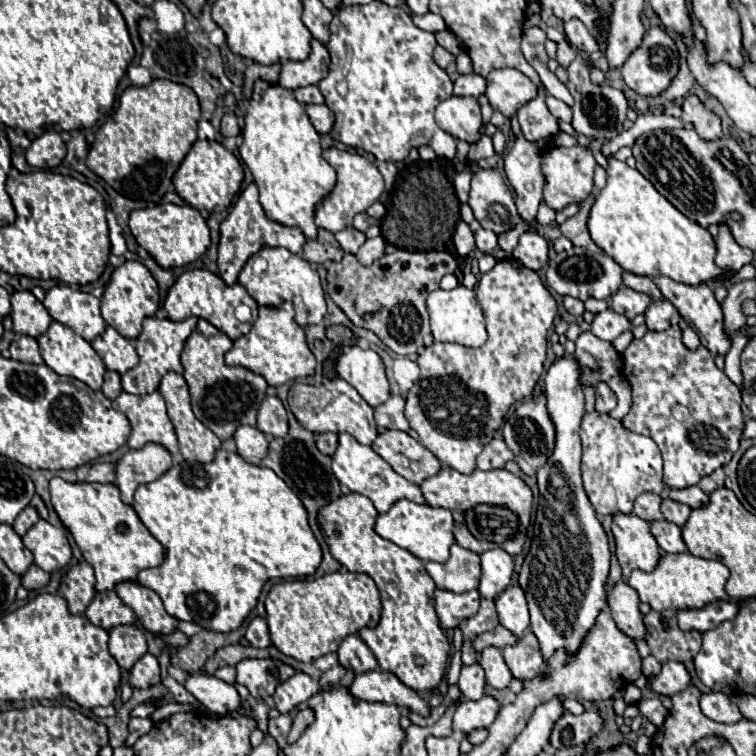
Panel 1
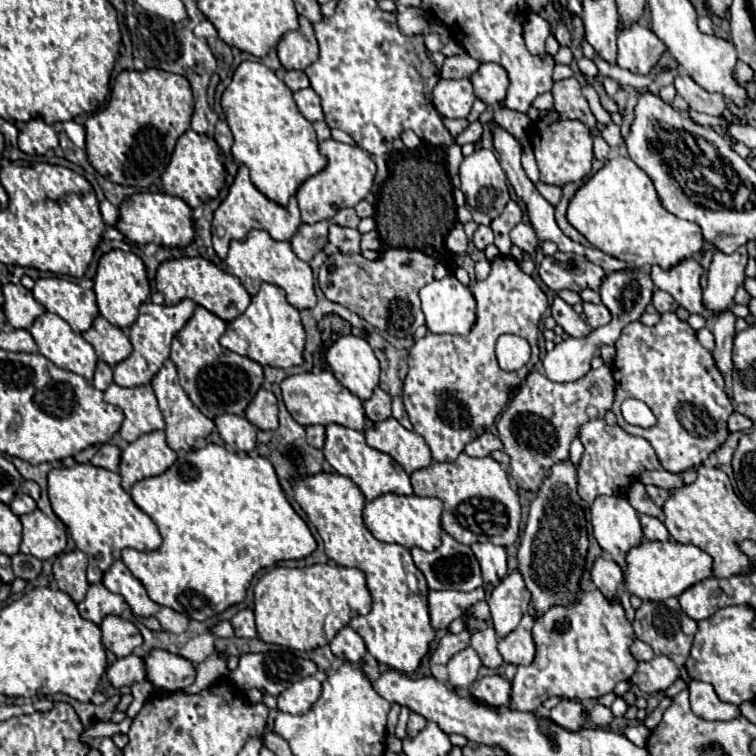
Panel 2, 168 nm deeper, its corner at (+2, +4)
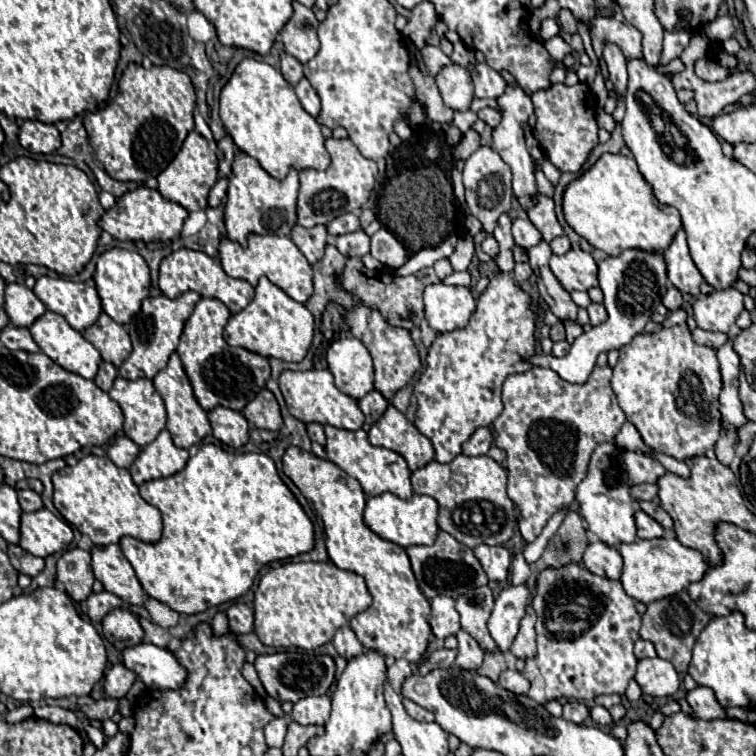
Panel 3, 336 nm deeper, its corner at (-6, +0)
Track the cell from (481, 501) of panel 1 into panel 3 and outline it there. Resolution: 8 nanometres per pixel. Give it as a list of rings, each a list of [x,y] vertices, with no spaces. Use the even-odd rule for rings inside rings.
[[[459,454],[449,464],[431,460],[411,474],[415,494],[427,494],[437,500],[437,524],[443,532],[469,548],[479,544],[505,544],[517,526],[515,504],[507,496],[507,472],[489,456],[463,456]]]

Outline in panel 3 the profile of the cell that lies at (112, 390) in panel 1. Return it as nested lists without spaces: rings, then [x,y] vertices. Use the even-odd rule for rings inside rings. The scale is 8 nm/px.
[[[101,362],[99,364],[99,370],[93,378],[93,382],[103,390],[103,392],[109,392],[109,388],[113,386],[113,380],[117,378],[117,368],[109,362]]]

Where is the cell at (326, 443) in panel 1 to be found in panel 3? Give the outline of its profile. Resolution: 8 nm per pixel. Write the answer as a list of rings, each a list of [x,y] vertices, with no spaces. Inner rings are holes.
[[[311,422],[307,424],[307,432],[309,432],[309,438],[321,446],[325,446],[325,432],[323,432],[323,426],[317,424],[317,422]]]

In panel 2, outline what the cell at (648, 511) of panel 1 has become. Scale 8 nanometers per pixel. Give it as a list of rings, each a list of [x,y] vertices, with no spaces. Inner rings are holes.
[[[633,482],[627,490],[627,500],[629,504],[639,512],[639,514],[647,514],[647,516],[655,516],[659,520],[663,520],[663,510],[659,506],[653,504],[653,500],[649,500],[649,494],[645,492],[645,486],[641,482]]]

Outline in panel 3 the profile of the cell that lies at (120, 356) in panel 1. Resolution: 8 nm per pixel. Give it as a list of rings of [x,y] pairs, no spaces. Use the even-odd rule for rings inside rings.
[[[105,312],[99,314],[93,326],[83,330],[83,336],[101,352],[101,358],[105,362],[111,362],[115,368],[119,368],[131,354],[131,340],[127,330],[121,324],[113,322]]]

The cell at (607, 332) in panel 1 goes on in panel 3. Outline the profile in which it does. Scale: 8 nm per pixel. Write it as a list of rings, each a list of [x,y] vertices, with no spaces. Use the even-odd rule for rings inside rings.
[[[589,304],[587,306],[587,312],[589,312],[589,324],[591,326],[599,326],[601,322],[607,320],[607,312],[605,312],[605,306],[603,304]]]

